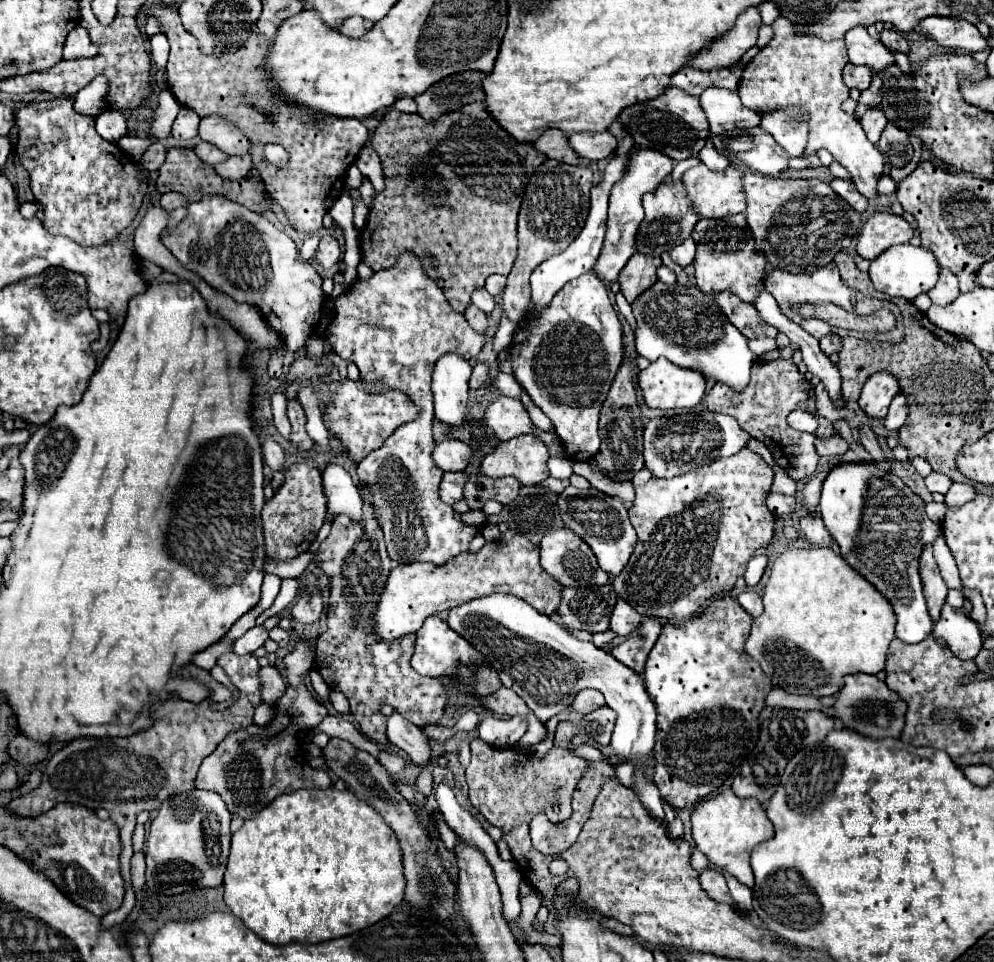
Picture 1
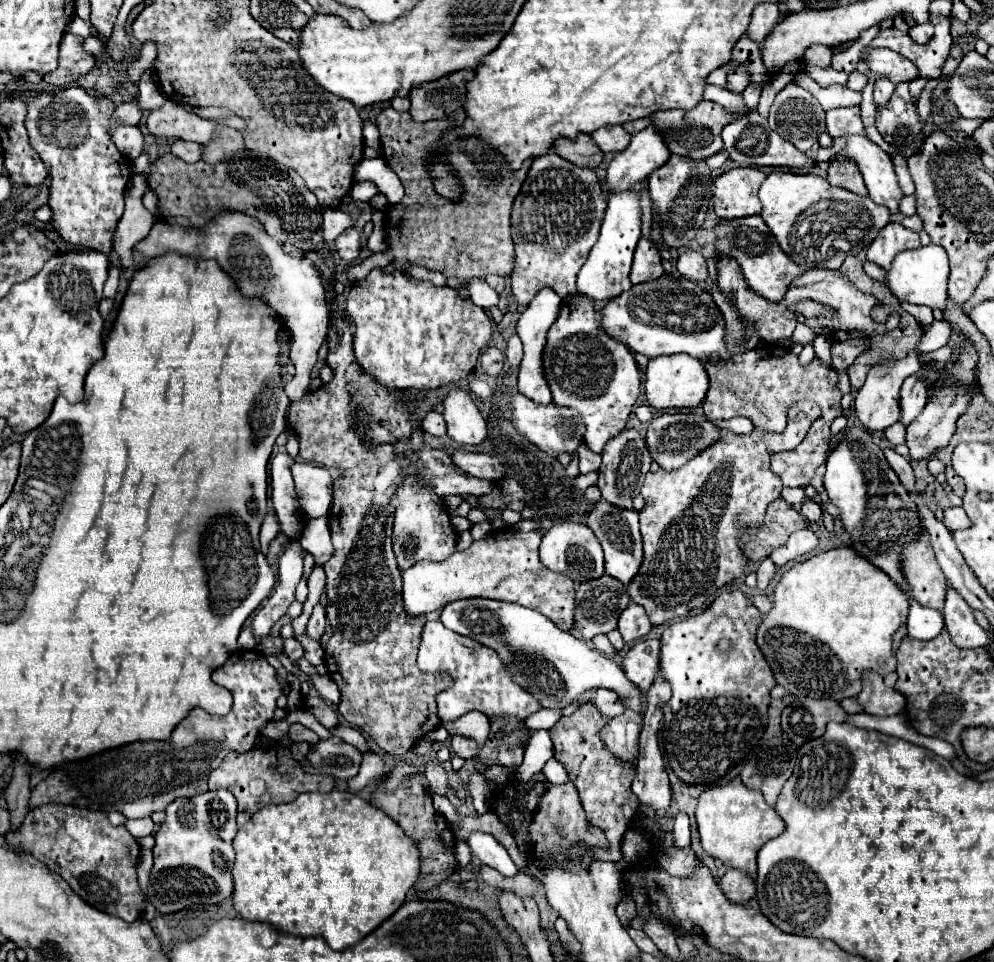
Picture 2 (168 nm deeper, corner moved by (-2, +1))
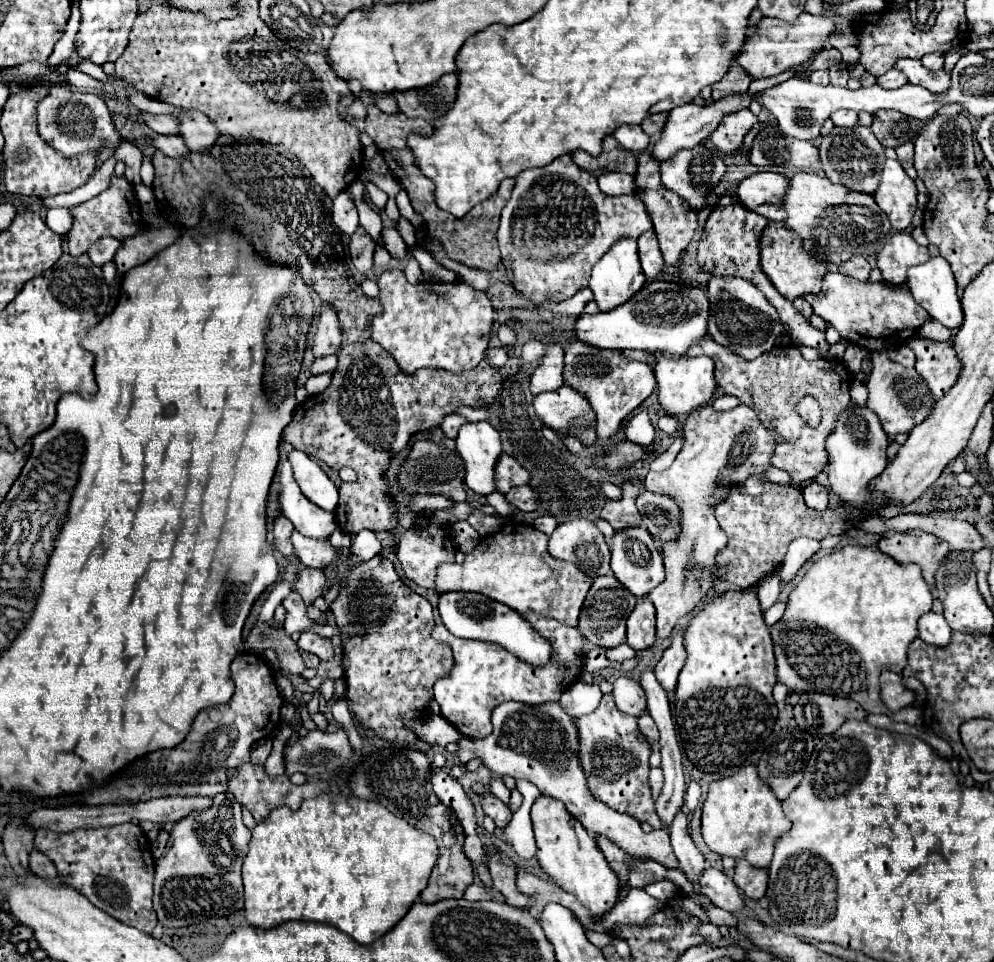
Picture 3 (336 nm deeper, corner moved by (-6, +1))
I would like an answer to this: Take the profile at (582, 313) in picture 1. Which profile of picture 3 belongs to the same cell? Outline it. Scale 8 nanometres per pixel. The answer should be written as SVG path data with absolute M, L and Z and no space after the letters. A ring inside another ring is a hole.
M571 338L565 346L565 368L563 368L565 382L587 396L595 414L597 414L597 438L603 446L615 436L625 416L629 416L645 398L651 396L655 390L655 374L653 368L645 362L627 360L617 350L599 350L581 344L579 340Z

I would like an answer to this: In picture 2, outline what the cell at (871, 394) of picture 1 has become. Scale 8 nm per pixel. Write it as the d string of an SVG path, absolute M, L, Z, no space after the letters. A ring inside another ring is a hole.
M909 354L907 358L895 360L895 362L885 360L885 362L875 364L869 370L863 388L857 392L857 398L855 398L855 416L863 424L865 430L883 432L885 428L889 428L891 424L895 424L899 420L899 388L907 376L911 376L919 370L919 360L915 356L917 354Z

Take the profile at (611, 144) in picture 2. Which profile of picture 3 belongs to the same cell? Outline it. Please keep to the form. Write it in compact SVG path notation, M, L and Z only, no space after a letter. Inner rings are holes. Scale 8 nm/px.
M619 126L613 136L623 148L631 152L643 152L649 146L649 136L643 132L641 126Z

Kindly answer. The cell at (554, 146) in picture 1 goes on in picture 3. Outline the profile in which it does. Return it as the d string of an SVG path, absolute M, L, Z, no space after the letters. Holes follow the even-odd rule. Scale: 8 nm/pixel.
M607 136L603 140L601 156L591 156L591 154L579 150L579 152L573 152L573 160L587 172L615 170L615 172L635 174L635 168L637 168L637 158L629 150L621 148L613 136Z

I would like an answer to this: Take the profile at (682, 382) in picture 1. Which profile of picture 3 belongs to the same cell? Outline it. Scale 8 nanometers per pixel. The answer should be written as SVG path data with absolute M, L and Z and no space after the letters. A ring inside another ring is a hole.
M659 356L655 366L655 376L657 376L659 404L667 410L667 414L673 414L673 416L689 414L699 406L705 406L717 388L717 382L713 376L713 360L709 356L701 356L701 358Z

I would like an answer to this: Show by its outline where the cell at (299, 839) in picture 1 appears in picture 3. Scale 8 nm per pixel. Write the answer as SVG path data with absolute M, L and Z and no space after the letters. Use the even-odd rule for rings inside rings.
M325 793L305 800L295 812L279 806L267 820L253 828L249 852L243 862L245 918L255 928L277 928L291 920L323 922L349 934L359 944L371 944L407 914L427 886L437 856L437 842L429 834L411 828L405 820L399 820L371 800Z

